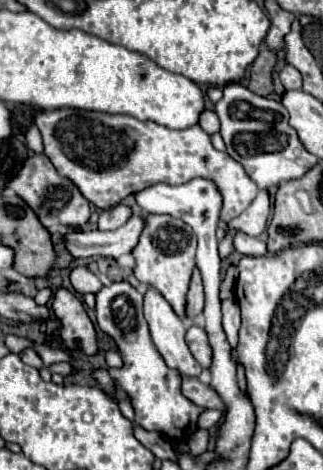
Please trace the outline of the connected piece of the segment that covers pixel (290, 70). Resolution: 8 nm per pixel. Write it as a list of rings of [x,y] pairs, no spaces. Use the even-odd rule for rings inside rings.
[[[288,64],[280,72],[280,80],[282,80],[282,84],[284,84],[286,90],[298,90],[302,86],[300,72],[294,66],[288,66]]]

